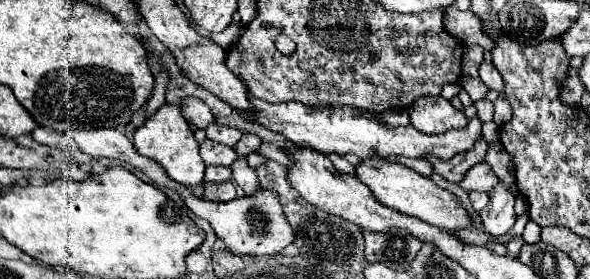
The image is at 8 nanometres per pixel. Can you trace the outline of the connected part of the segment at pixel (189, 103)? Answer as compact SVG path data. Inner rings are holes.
M186 97L186 99L182 99L182 101L184 101L184 103L180 105L180 107L182 107L182 117L184 117L188 123L196 125L198 129L206 129L206 125L214 121L214 115L210 113L208 105L202 103L200 99Z

